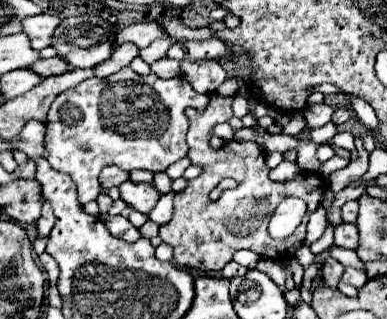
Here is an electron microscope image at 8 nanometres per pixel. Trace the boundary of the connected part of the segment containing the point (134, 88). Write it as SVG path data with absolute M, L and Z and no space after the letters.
M129 66L111 74L109 78L89 78L75 88L61 92L47 116L47 140L45 140L45 158L49 164L71 178L77 184L77 196L81 204L95 200L101 192L101 184L97 180L103 166L115 164L127 172L131 170L149 170L149 172L165 172L173 162L187 156L185 134L189 128L189 118L185 116L185 108L205 110L209 104L207 94L199 94L191 88L191 84L183 78L163 80L155 74L139 76Z

